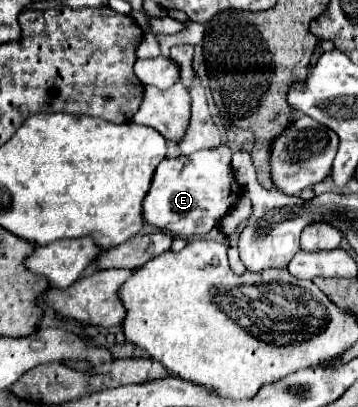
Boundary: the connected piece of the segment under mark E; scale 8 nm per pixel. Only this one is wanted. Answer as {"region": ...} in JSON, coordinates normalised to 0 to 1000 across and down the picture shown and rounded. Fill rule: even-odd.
{"region":[[[634,356],[561,366],[534,381],[461,386],[439,405],[427,450],[399,489],[399,538],[494,582],[550,587],[584,572],[673,479],[645,410],[645,366]]]}

